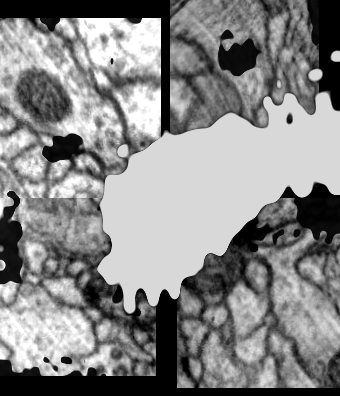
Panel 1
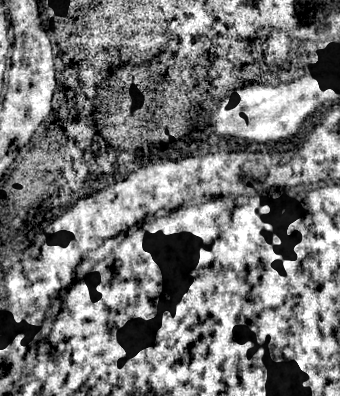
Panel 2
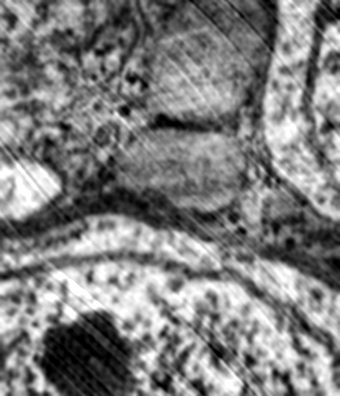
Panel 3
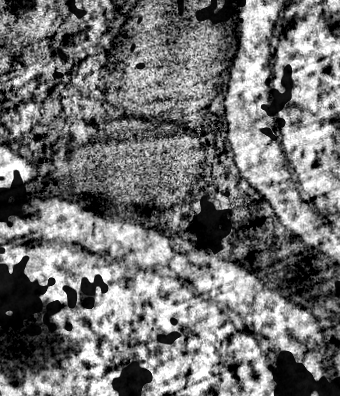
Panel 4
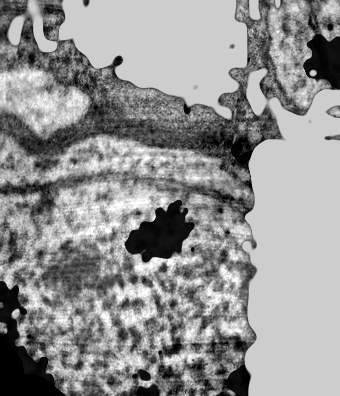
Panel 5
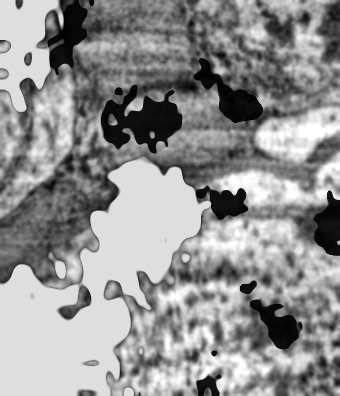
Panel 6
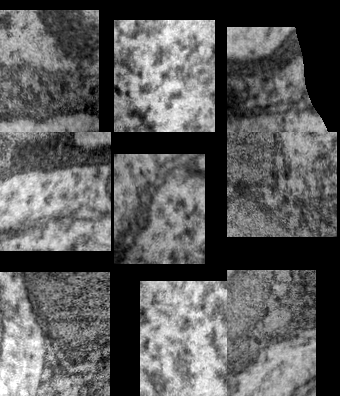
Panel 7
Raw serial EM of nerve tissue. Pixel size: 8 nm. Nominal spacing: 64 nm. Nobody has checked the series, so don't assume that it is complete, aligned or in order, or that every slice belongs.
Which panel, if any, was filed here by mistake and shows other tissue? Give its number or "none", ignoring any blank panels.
1

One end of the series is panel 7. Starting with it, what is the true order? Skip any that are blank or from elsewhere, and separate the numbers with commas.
7, 2, 6, 5, 4, 3

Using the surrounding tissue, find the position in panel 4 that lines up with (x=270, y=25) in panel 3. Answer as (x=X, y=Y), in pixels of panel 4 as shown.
(x=235, y=27)

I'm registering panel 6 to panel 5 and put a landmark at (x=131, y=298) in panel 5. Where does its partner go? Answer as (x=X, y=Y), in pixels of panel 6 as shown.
(x=222, y=357)

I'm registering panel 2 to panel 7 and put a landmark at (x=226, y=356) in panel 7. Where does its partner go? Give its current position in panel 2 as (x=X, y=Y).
(x=337, y=305)

